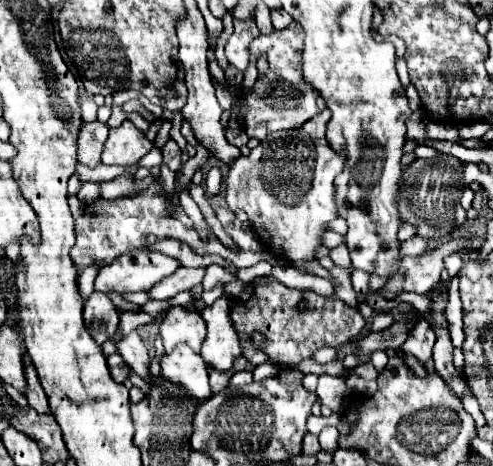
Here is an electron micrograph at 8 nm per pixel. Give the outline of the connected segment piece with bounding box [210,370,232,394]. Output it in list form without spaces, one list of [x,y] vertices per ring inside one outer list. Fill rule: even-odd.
[[[210,370],[210,386],[216,394],[216,390],[222,390],[228,386],[228,380],[230,380],[232,374],[214,374],[214,370]]]

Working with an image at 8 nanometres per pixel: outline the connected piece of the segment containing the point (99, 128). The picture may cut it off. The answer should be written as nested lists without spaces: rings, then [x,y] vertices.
[[[92,122],[92,124],[84,124],[82,126],[82,134],[78,138],[78,162],[96,168],[98,164],[102,164],[100,154],[102,154],[102,146],[108,138],[108,126],[102,122]]]

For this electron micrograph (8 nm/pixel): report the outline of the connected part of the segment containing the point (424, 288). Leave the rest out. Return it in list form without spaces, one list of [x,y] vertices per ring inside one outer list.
[[[460,236],[460,238],[450,238],[448,242],[444,242],[440,248],[428,252],[428,254],[420,254],[420,256],[404,256],[402,258],[402,266],[406,266],[406,274],[402,274],[402,278],[398,278],[398,282],[388,282],[382,288],[382,294],[386,298],[394,298],[400,292],[418,292],[424,294],[428,292],[436,280],[440,278],[440,272],[444,270],[444,258],[466,248],[466,244],[472,238],[468,236]]]

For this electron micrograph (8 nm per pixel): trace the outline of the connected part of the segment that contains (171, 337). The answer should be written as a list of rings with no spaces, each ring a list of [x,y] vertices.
[[[172,306],[160,324],[160,336],[166,354],[170,354],[178,344],[188,344],[194,352],[200,352],[206,338],[206,322],[200,314],[188,312],[182,306]]]

